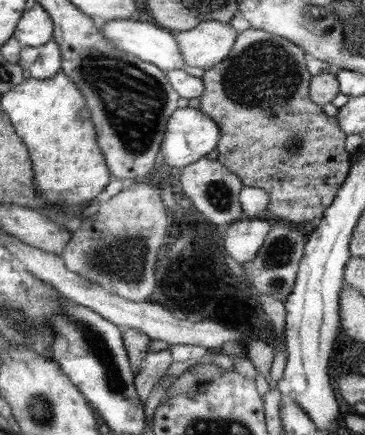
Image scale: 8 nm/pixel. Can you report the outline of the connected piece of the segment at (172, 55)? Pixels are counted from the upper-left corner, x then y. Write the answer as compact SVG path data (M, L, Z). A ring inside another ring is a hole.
M110 20L107 22L98 22L103 37L111 41L119 50L123 50L145 62L154 63L161 70L181 70L185 66L185 59L181 55L179 43L174 37L174 32L160 27L155 22L133 22L133 20Z

